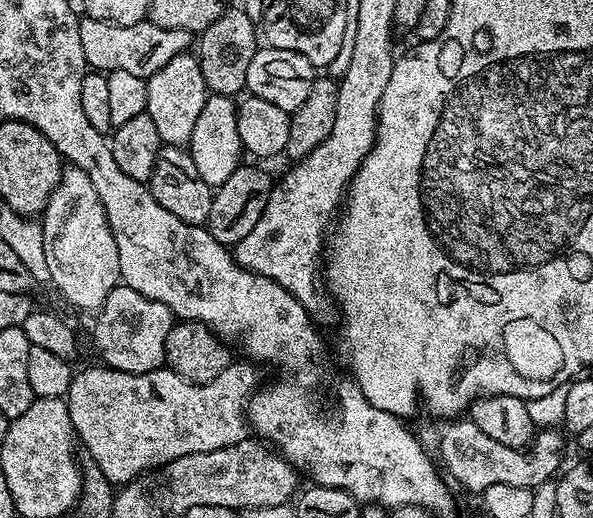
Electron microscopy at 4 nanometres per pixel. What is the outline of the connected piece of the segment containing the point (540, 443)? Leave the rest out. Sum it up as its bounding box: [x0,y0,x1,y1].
[439,418,566,494]

